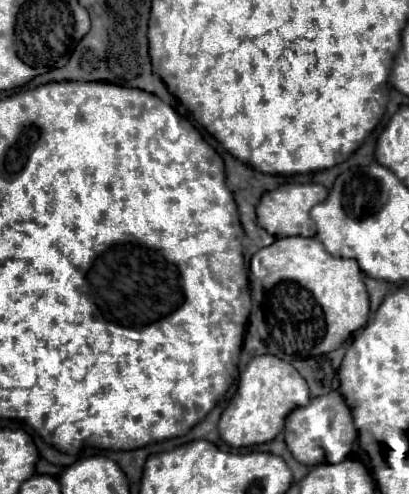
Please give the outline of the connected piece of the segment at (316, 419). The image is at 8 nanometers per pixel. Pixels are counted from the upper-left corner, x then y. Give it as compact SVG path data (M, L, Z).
M331 391L327 395L311 399L309 405L293 409L285 423L285 443L293 457L303 465L321 465L321 463L339 463L343 461L353 441L357 439L357 429L349 407L345 405L341 393Z

